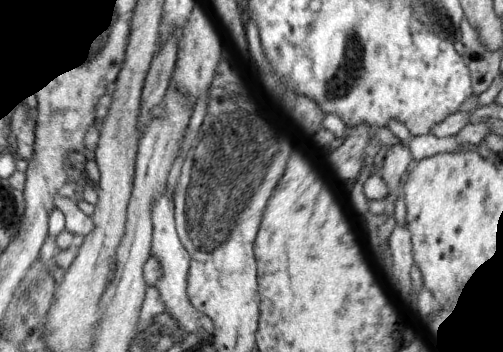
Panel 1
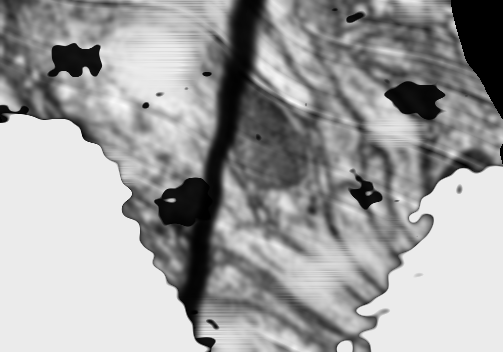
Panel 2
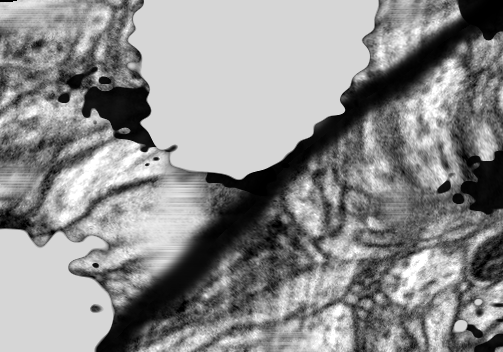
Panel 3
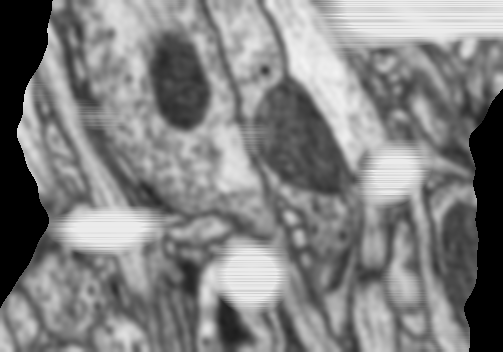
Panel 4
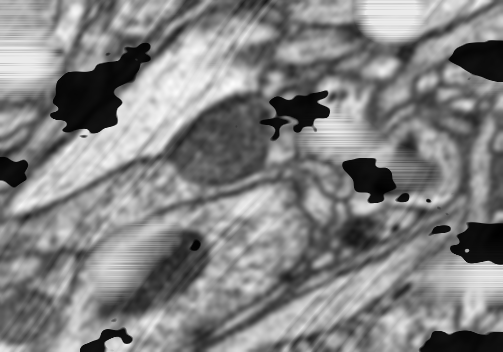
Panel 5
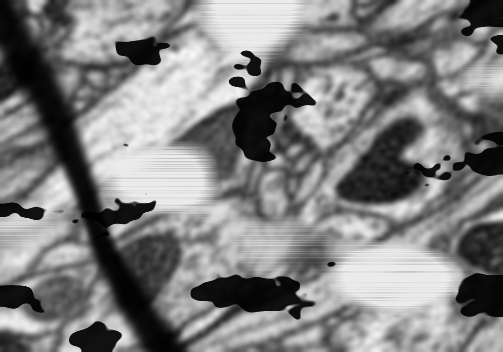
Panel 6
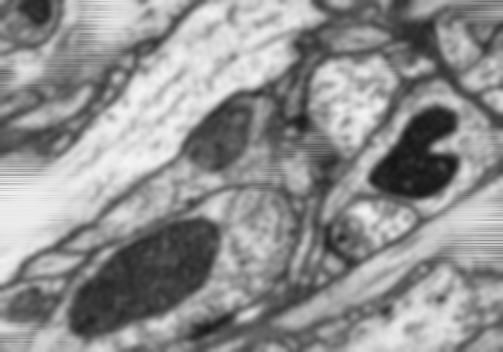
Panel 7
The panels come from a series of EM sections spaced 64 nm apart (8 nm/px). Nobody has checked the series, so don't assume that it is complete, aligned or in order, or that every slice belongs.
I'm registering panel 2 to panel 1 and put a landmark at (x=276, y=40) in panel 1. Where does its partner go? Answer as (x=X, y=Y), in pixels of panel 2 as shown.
(x=283, y=329)

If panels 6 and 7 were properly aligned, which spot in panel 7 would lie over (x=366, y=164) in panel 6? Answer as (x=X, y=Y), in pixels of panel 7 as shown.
(x=395, y=158)

